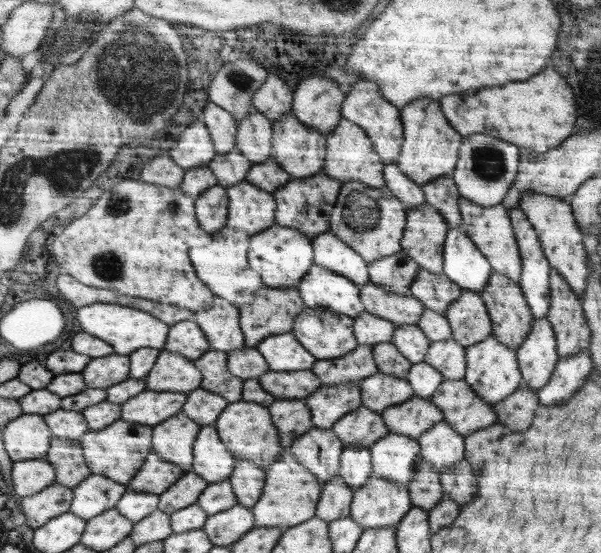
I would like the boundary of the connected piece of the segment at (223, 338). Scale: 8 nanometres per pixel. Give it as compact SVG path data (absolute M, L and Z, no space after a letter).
M215 296L215 302L207 309L192 314L192 319L209 340L210 350L241 350L247 345L240 325L240 309L231 302Z

